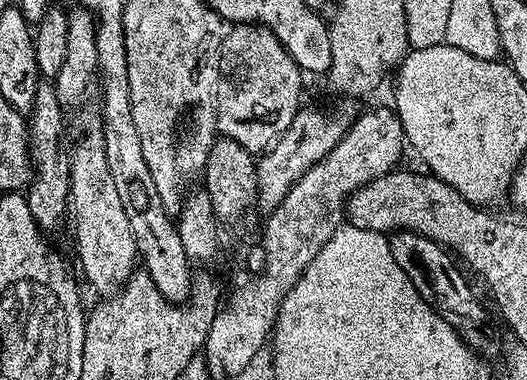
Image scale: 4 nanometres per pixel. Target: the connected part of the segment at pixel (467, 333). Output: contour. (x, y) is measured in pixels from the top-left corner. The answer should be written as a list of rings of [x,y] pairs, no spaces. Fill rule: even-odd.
[[[393,231],[390,242],[394,261],[400,266],[402,273],[410,277],[414,289],[418,289],[418,293],[431,305],[433,311],[441,315],[459,333],[465,343],[476,349],[486,346],[488,335],[484,332],[484,326],[488,323],[488,315],[484,312],[479,297],[472,292],[472,287],[468,284],[469,276],[461,270],[457,260],[439,243],[419,235],[416,231]]]

